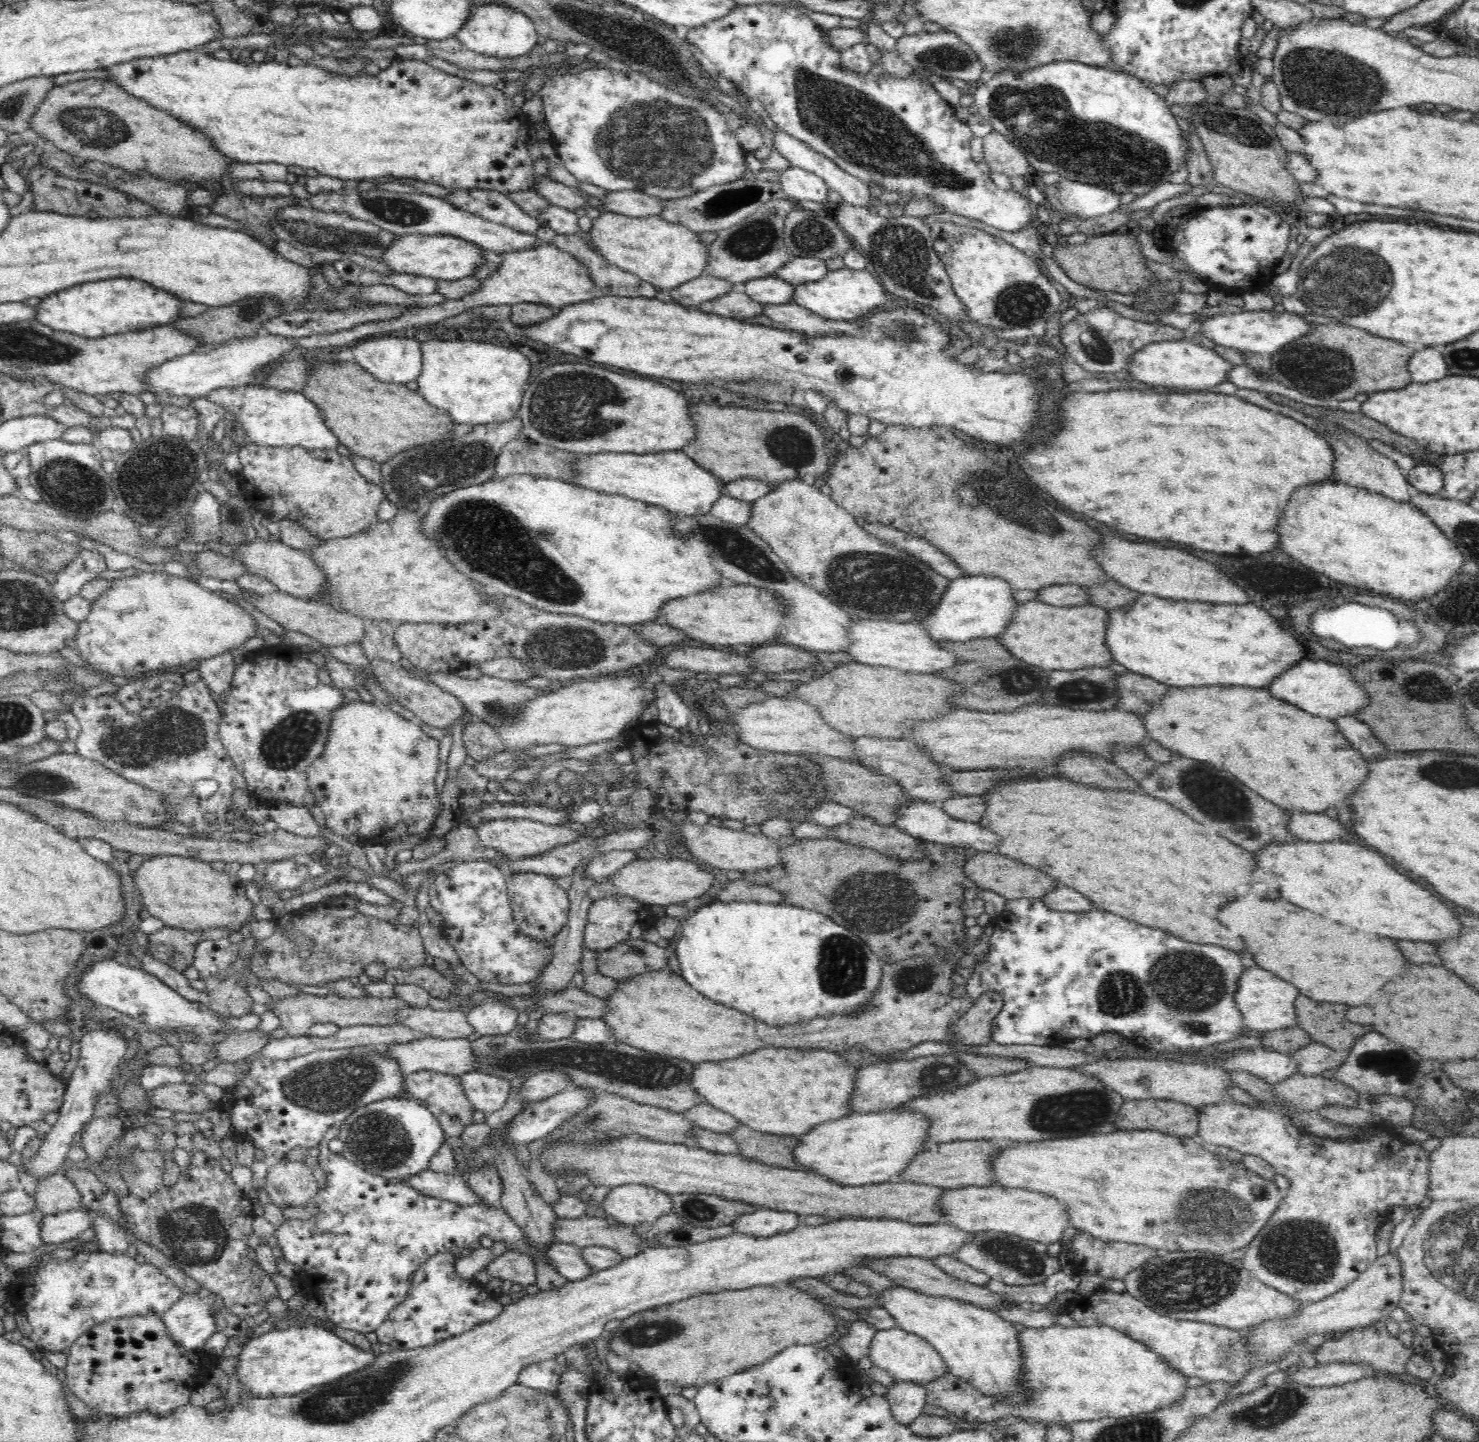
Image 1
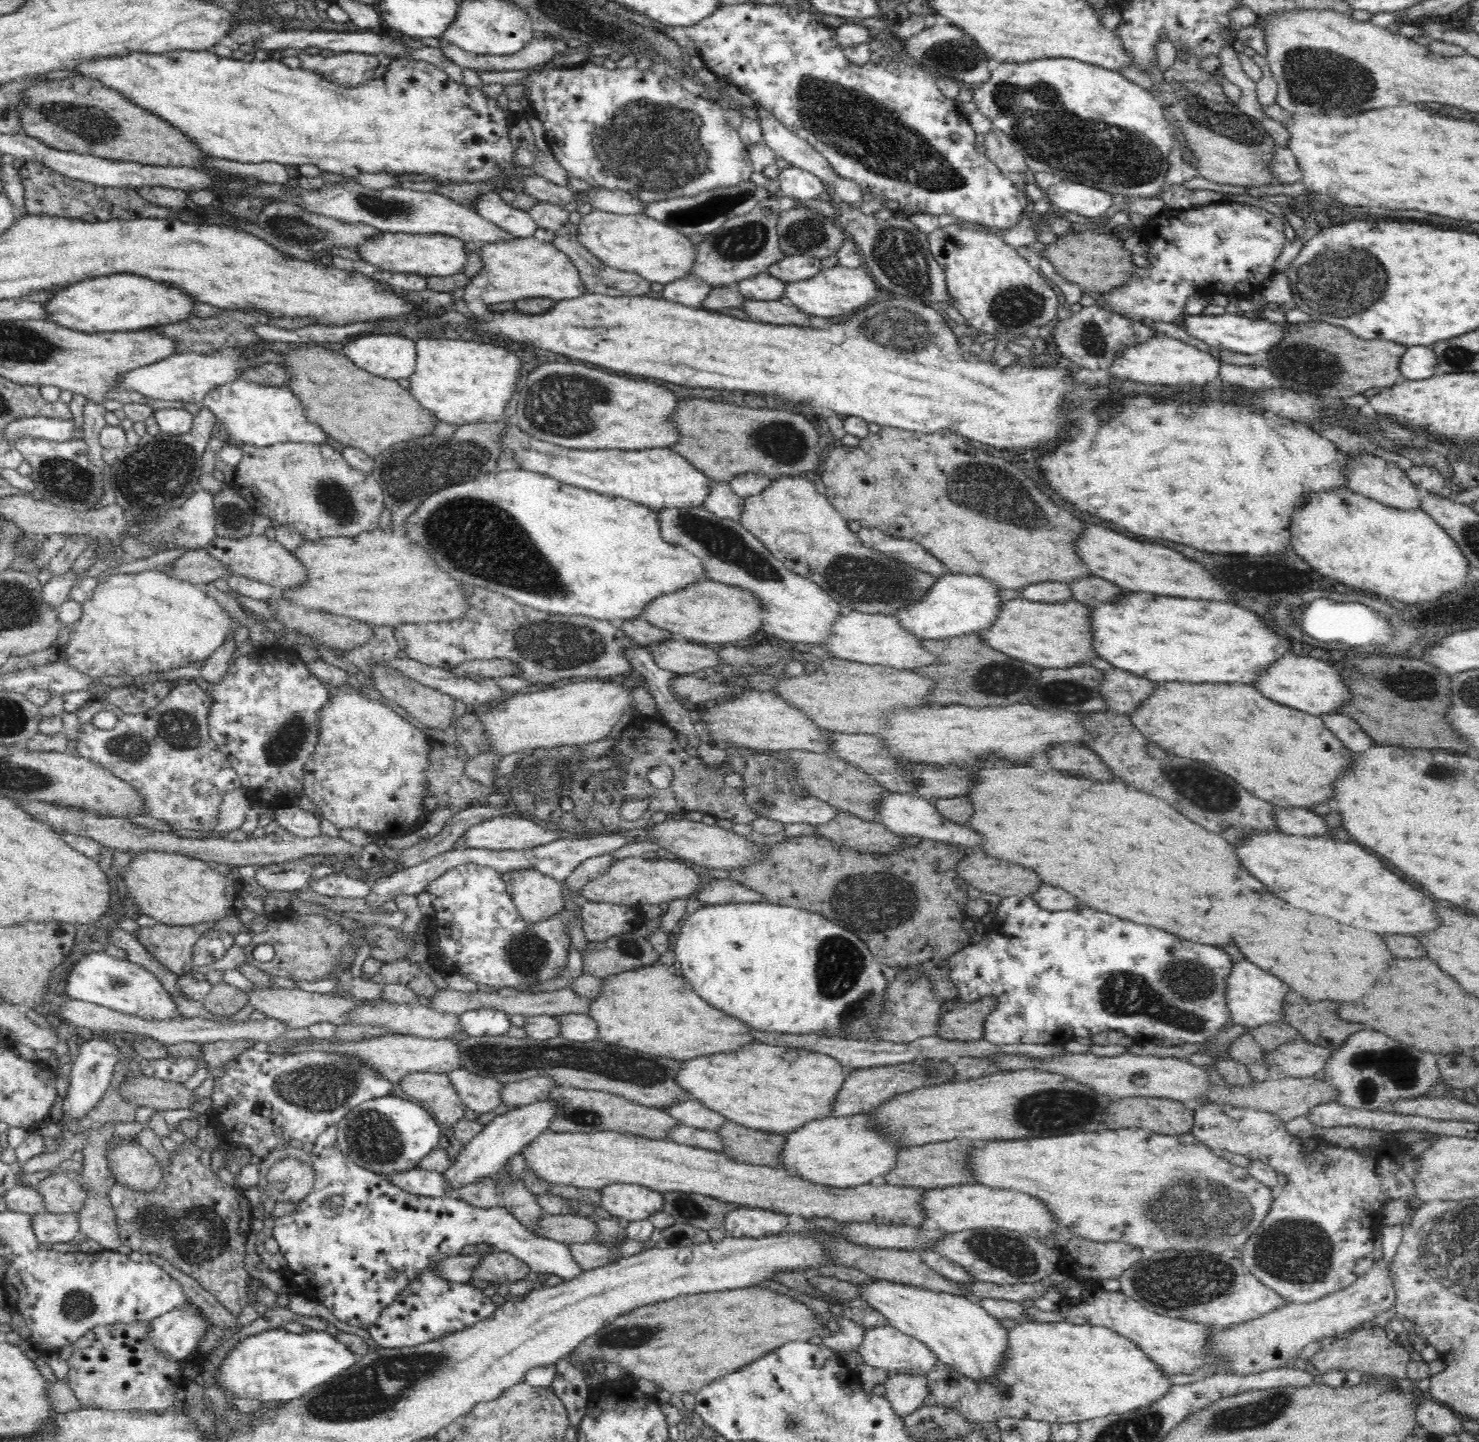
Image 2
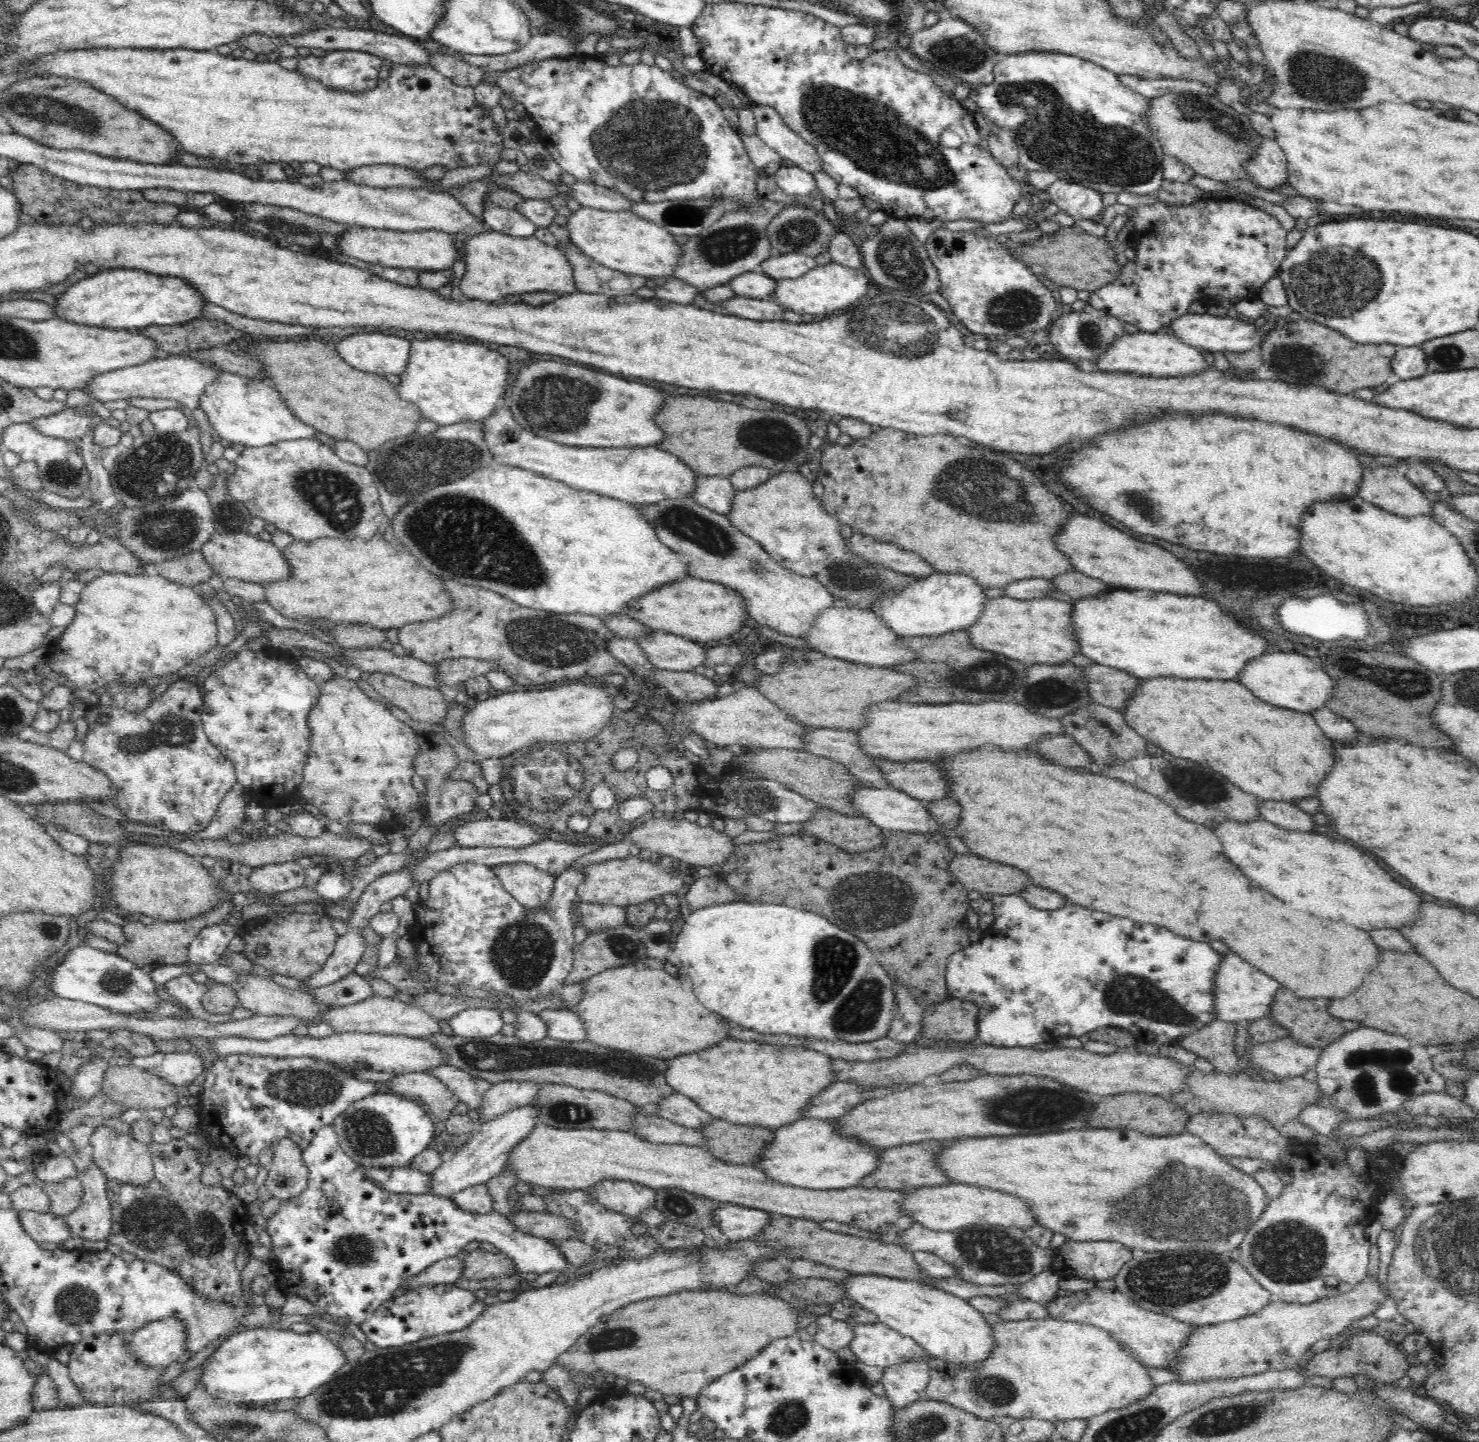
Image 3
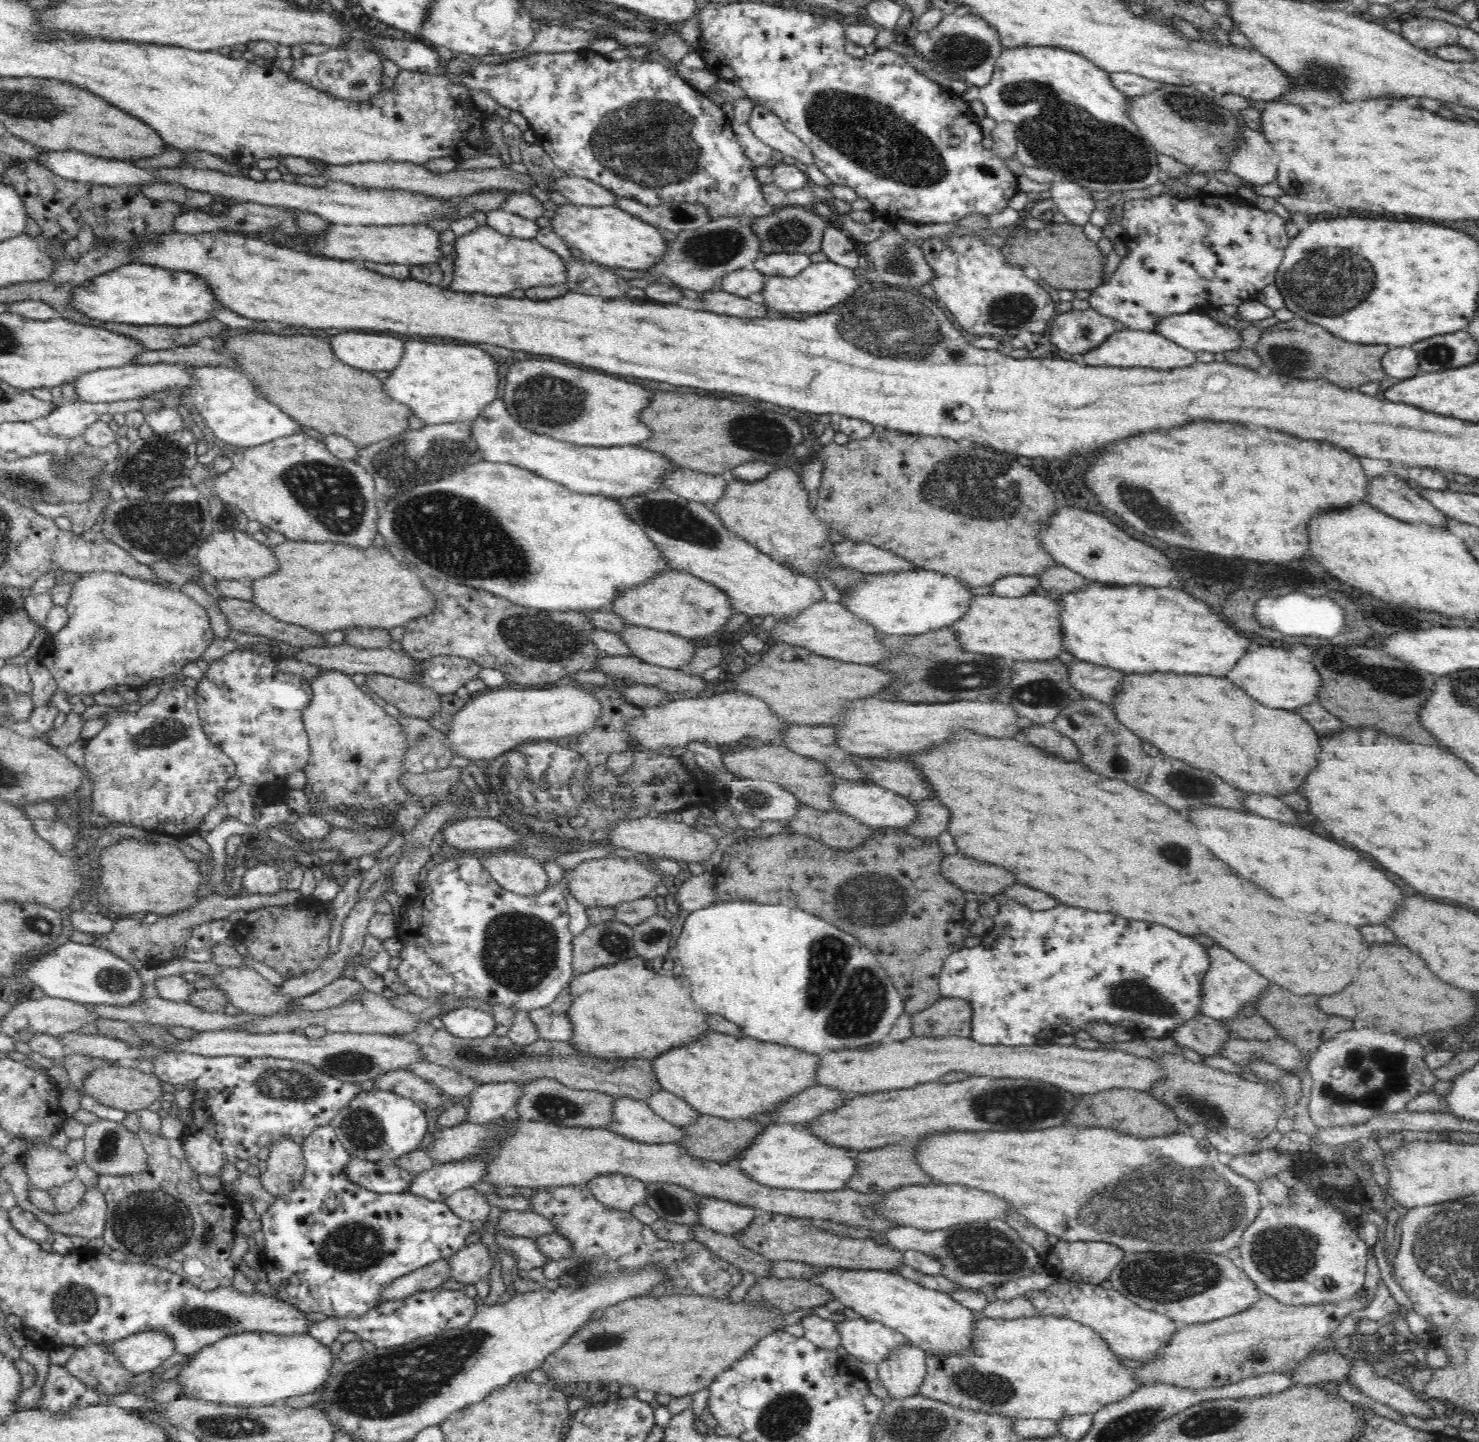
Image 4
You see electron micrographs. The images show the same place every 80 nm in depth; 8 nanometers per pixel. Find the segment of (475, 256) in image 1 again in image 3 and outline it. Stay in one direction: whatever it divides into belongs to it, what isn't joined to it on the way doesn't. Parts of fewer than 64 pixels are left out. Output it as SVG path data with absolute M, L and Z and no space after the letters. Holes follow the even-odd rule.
M354 228L346 236L337 239L339 252L358 261L368 261L386 268L402 268L424 272L444 272L460 260L454 236L436 230L401 232L374 228Z

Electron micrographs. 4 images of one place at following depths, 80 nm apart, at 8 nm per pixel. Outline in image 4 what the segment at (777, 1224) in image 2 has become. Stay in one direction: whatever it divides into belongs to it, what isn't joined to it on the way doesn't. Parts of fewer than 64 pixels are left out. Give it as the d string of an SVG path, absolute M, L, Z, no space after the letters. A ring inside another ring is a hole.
M700 1197L698 1202L702 1225L730 1238L738 1239L746 1228L750 1228L750 1224L754 1224L759 1214L760 1211L753 1208L716 1198Z

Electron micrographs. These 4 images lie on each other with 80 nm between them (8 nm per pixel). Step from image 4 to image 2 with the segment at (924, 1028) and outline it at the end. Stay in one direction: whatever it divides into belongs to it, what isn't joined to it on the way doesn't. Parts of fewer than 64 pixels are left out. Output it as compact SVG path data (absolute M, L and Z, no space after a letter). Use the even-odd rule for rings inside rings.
M984 996L966 1003L958 1000L946 1002L945 1015L941 1019L938 1036L954 1041L978 1041L984 1039L986 1018L999 1006L998 998Z

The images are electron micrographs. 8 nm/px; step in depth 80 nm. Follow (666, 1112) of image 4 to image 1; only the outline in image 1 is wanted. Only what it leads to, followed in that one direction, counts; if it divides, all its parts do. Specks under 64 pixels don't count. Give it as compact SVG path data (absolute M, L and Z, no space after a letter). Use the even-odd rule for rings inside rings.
M708 1102L706 1104L698 1104L698 1106L682 1112L682 1115L694 1120L694 1123L700 1128L705 1128L720 1134L730 1135L730 1132L738 1130L743 1125L732 1114L716 1108Z

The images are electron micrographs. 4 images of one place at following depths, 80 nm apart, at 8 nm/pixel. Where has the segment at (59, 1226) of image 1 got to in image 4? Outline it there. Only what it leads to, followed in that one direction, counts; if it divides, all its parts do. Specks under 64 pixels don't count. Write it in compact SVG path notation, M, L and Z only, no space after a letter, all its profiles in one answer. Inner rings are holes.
M20 1205L8 1210L10 1219L13 1220L14 1227L22 1233L22 1235L29 1237L30 1240L35 1240L37 1243L42 1243L52 1240L57 1235L56 1229L48 1223L42 1221L36 1213L25 1209Z

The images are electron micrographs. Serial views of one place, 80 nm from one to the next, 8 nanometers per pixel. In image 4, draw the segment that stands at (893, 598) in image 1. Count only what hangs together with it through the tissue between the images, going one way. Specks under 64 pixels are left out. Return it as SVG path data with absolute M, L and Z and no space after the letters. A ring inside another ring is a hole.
M792 468L773 470L764 480L758 480L753 483L740 482L731 475L727 475L726 481L728 481L726 494L718 504L712 506L714 512L722 518L724 525L729 530L738 533L743 539L756 545L772 560L781 564L788 564L790 568L798 570L804 576L832 582L832 586L842 595L849 595L850 592L854 591L854 588L869 580L870 576L877 575L868 571L864 572L844 567L842 563L834 563L834 556L837 556L837 552L834 551L832 527L826 520L821 520L814 512L814 508L810 506L810 494L808 494L808 489L806 489L806 485L802 481L800 472Z

